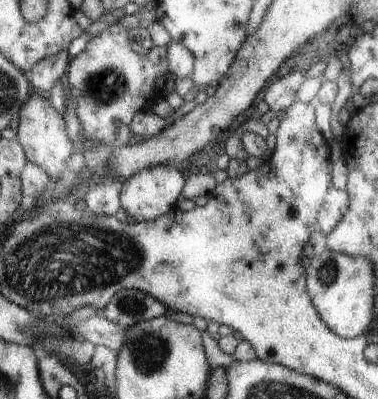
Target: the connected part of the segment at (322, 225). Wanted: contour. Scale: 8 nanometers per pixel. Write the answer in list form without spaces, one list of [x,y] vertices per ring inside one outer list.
[[[329,187],[316,214],[315,227],[320,234],[330,233],[346,213],[348,195],[345,189]]]

